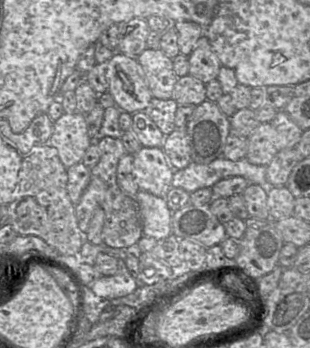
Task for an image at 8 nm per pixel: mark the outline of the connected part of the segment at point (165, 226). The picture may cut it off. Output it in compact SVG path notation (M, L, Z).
M139 190L135 200L139 209L143 236L159 240L172 235L173 212L169 209L164 197Z

